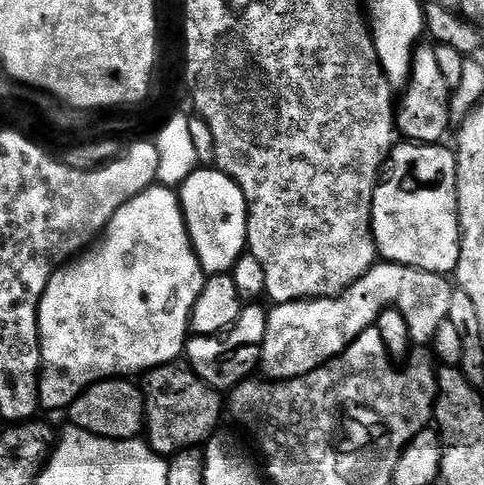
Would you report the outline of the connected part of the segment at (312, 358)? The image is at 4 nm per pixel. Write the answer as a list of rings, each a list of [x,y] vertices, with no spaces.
[[[381,260],[333,298],[300,298],[298,302],[276,303],[269,310],[267,336],[261,345],[260,373],[262,370],[266,379],[286,382],[315,372],[332,358],[339,357],[363,331],[376,327],[377,318],[390,308],[398,310],[403,320],[407,320],[414,343],[432,343],[439,324],[449,321],[454,292],[449,282],[444,274]]]

